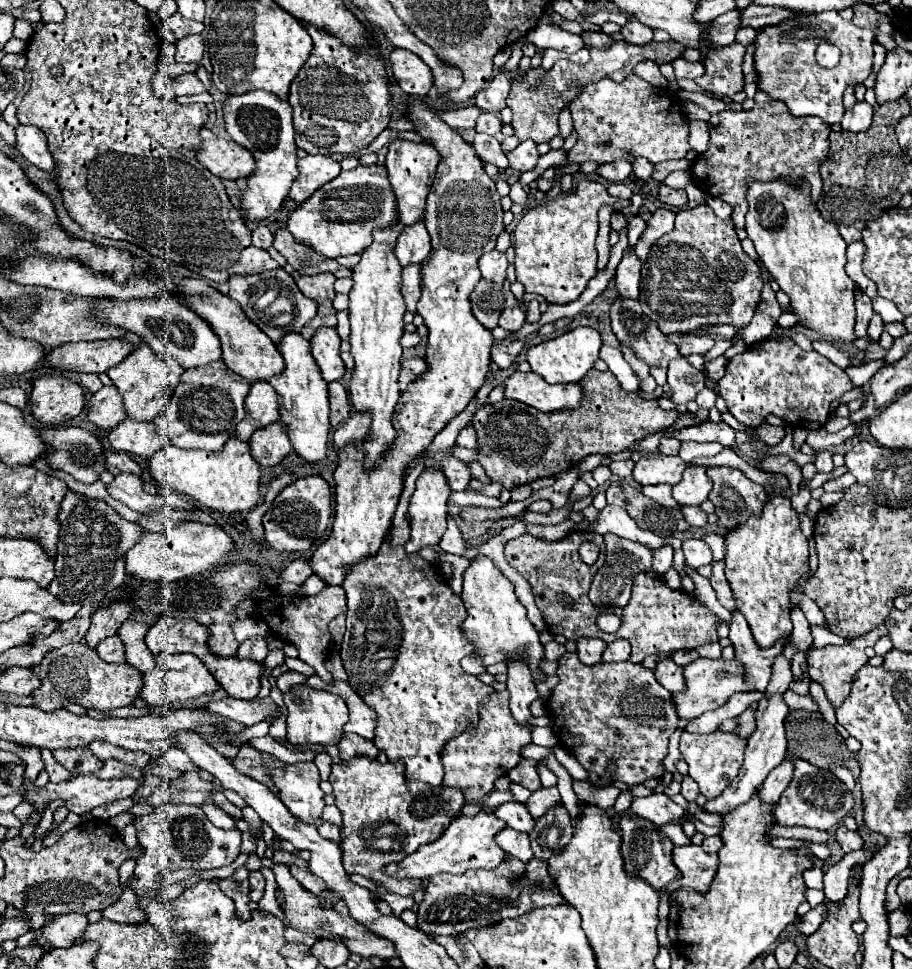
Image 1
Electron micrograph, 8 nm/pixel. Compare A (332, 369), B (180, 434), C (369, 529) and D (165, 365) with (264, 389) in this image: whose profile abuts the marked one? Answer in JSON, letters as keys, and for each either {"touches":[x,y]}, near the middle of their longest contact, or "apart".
{"A":"apart","B":{"touches":[243,409]},"C":"apart","D":"apart"}

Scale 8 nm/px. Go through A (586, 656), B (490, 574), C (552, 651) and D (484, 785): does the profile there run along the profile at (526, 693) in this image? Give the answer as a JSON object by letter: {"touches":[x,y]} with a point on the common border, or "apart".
{"A":"apart","B":{"touches":[527,666]},"C":"apart","D":{"touches":[512,714]}}

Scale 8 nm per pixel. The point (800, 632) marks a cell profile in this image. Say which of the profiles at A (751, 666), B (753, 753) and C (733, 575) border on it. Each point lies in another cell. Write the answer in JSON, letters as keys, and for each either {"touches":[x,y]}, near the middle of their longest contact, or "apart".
{"A":{"touches":[782,646]},"B":{"touches":[786,658]},"C":{"touches":[791,622]}}

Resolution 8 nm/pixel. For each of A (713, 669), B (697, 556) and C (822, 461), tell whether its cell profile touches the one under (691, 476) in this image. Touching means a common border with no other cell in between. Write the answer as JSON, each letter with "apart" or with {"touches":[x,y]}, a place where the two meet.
{"A":"apart","B":"apart","C":"apart"}

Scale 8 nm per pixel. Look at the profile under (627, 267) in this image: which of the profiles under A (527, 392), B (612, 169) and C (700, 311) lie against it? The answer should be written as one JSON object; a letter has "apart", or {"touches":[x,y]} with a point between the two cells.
{"A":"apart","B":"apart","C":{"touches":[639,280]}}

